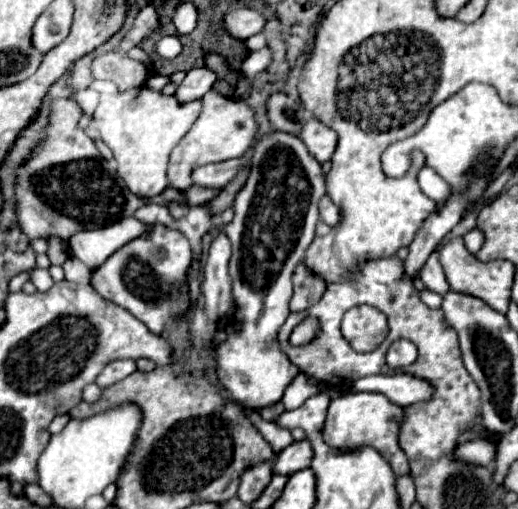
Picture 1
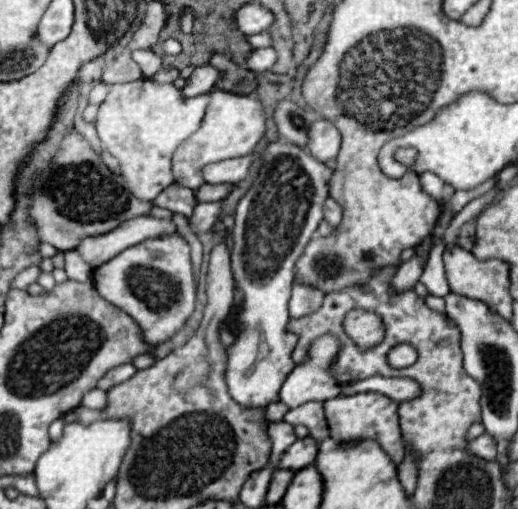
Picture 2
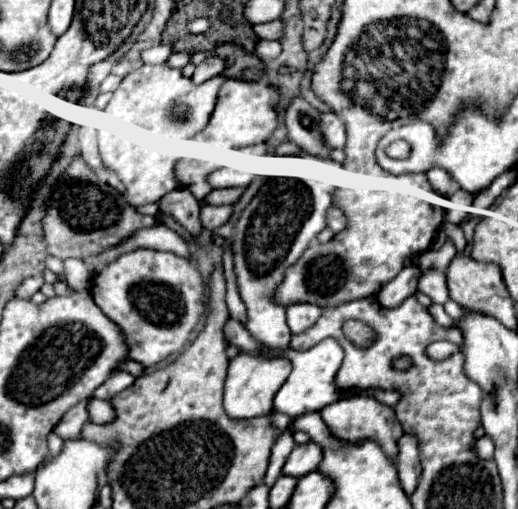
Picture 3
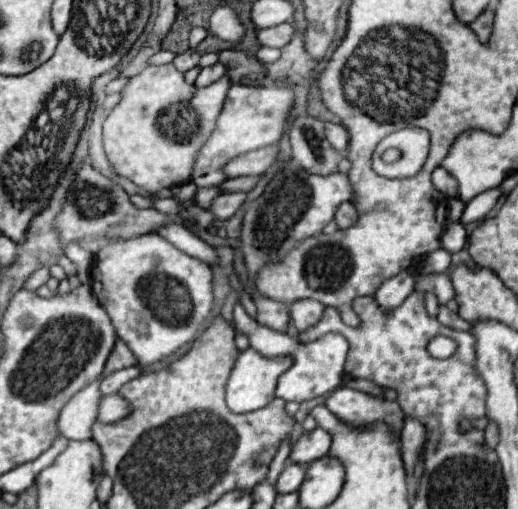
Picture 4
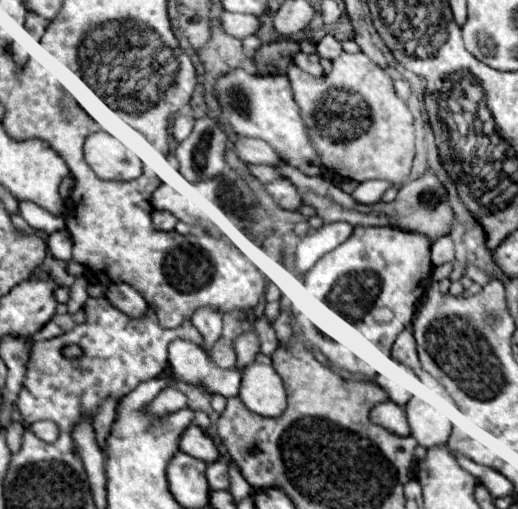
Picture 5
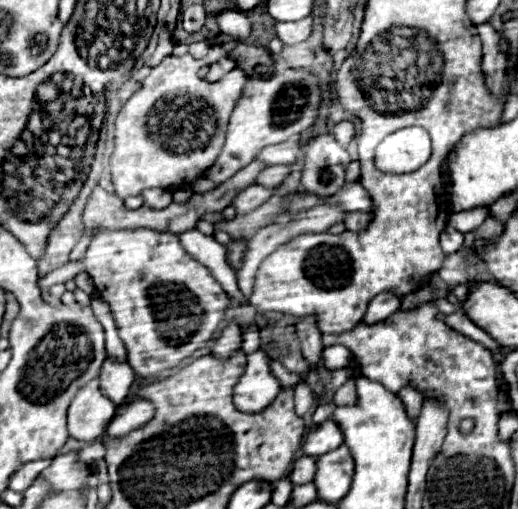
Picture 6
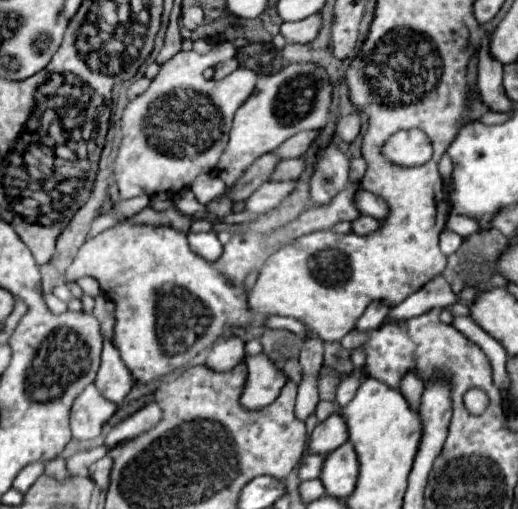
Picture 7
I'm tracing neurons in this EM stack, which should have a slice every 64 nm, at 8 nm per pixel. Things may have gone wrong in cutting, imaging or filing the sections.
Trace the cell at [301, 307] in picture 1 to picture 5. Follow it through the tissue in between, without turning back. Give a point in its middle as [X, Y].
[208, 322]

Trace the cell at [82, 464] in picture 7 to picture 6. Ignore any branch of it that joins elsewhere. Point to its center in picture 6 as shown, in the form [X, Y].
[95, 452]

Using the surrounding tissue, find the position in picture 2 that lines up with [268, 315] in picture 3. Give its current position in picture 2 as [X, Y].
[271, 305]

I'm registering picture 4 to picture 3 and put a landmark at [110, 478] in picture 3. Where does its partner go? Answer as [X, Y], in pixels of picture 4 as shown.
[112, 471]

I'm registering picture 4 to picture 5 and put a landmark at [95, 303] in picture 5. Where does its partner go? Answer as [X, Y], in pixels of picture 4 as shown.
[420, 300]

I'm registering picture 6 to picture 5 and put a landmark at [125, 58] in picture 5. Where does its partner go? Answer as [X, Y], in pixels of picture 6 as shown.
[397, 64]

